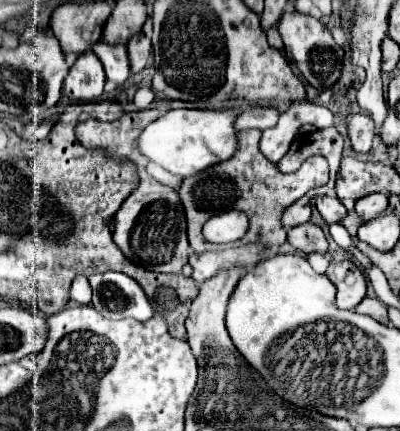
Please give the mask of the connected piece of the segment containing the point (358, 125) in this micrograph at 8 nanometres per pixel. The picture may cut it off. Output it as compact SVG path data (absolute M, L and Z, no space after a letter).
M357 113L357 115L349 115L347 119L349 123L349 139L355 151L359 153L367 153L373 145L373 137L375 137L375 123L369 115Z

